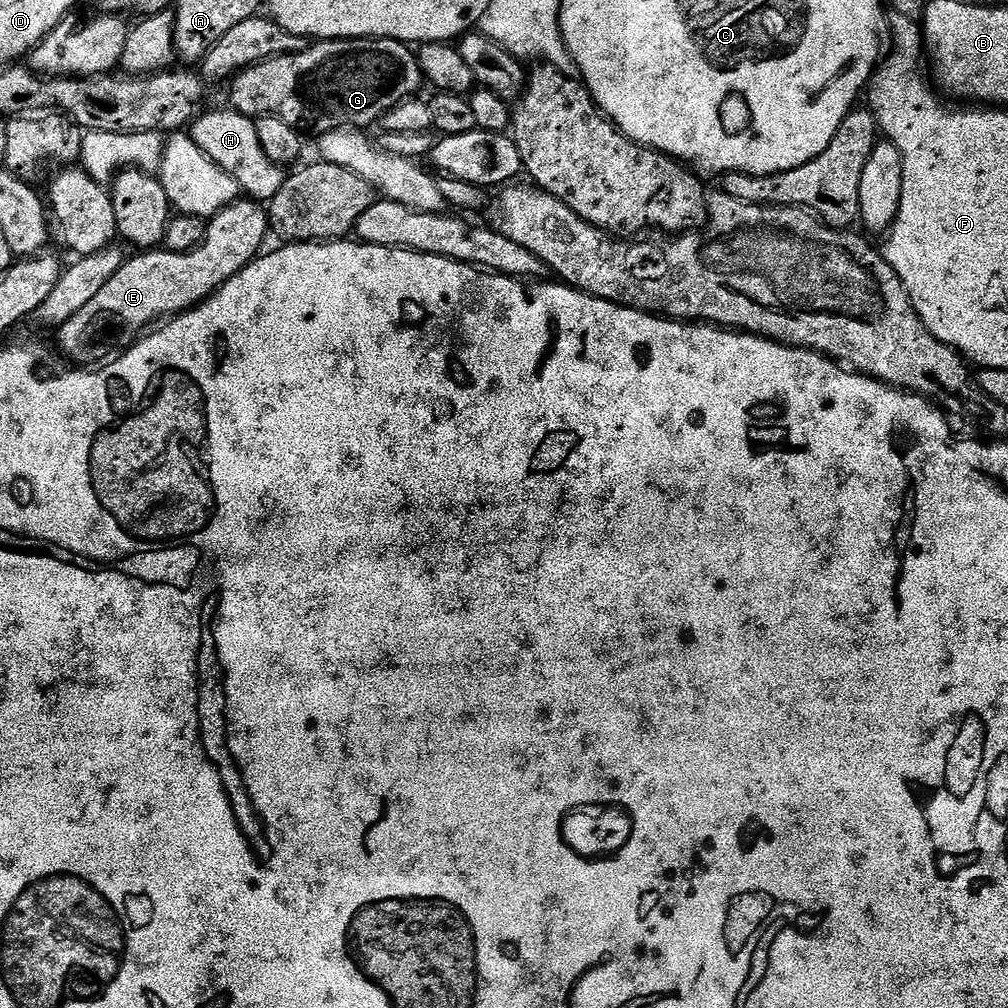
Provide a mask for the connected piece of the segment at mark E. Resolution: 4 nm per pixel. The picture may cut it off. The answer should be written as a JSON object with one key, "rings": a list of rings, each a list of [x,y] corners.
{"rings":[[[240,198],[207,221],[204,238],[194,250],[144,250],[133,260],[132,257],[125,259],[118,274],[114,274],[74,318],[59,325],[61,350],[72,359],[73,365],[103,365],[121,350],[131,348],[145,330],[165,318],[175,318],[195,308],[213,296],[230,277],[251,264],[265,247],[264,228],[265,209],[251,199]]]}

